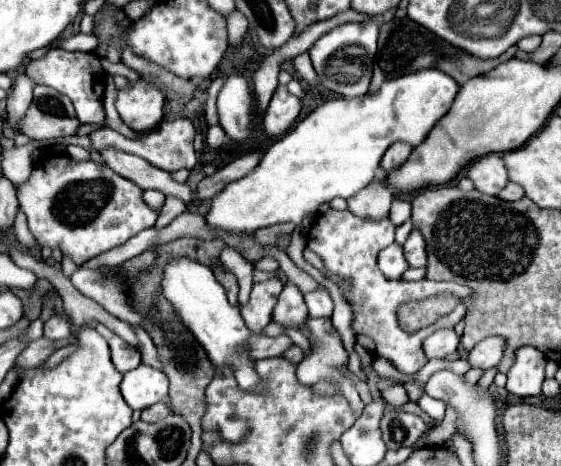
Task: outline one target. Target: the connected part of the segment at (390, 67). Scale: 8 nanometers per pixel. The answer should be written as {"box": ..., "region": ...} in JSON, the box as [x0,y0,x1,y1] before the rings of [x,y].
{"box":[369,18,517,92],"region":[[[395,18],[391,22],[381,24],[379,50],[377,50],[377,58],[375,58],[375,66],[373,66],[373,78],[371,78],[369,92],[377,92],[385,80],[393,80],[393,78],[399,78],[399,76],[405,76],[405,74],[411,74],[417,70],[425,70],[425,68],[437,68],[437,70],[449,74],[459,86],[463,86],[469,78],[481,76],[481,74],[493,70],[495,66],[499,66],[501,62],[515,58],[515,52],[517,52],[517,46],[511,46],[499,58],[481,60],[481,58],[471,56],[469,52],[463,52],[461,48],[457,48],[453,44],[447,44],[445,40],[437,38],[427,28],[419,26],[417,22],[413,22],[409,18]]]}

